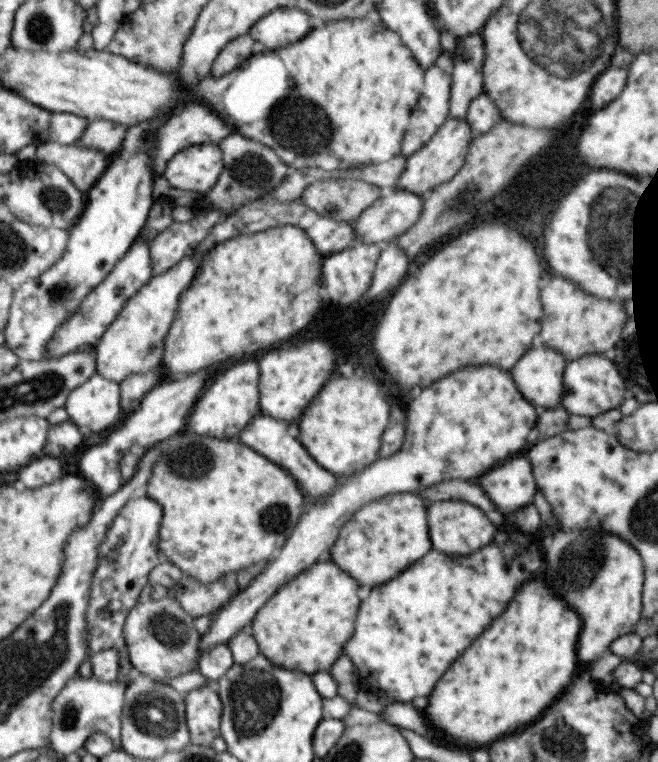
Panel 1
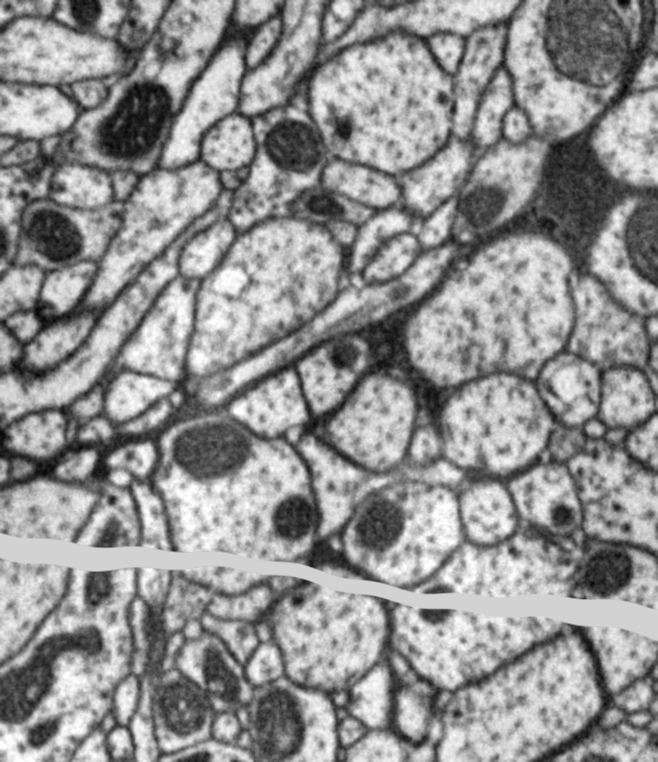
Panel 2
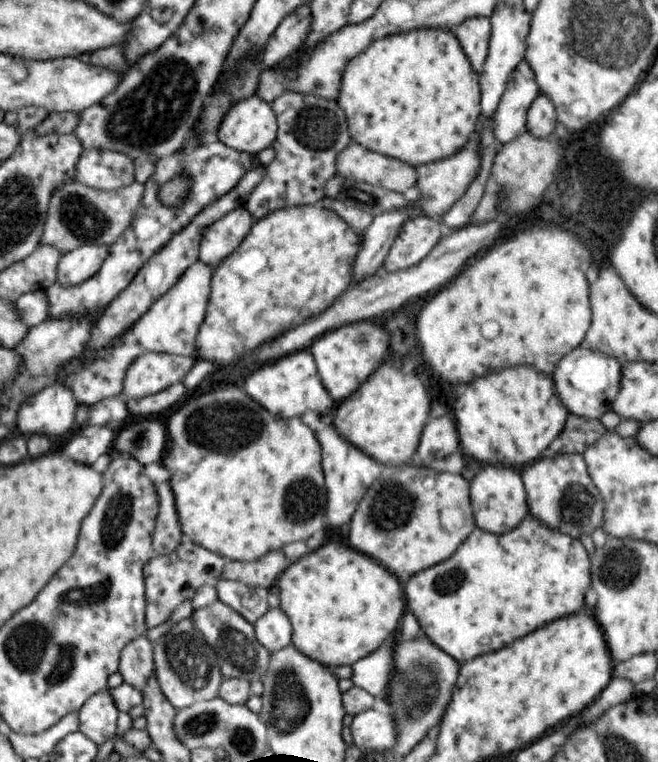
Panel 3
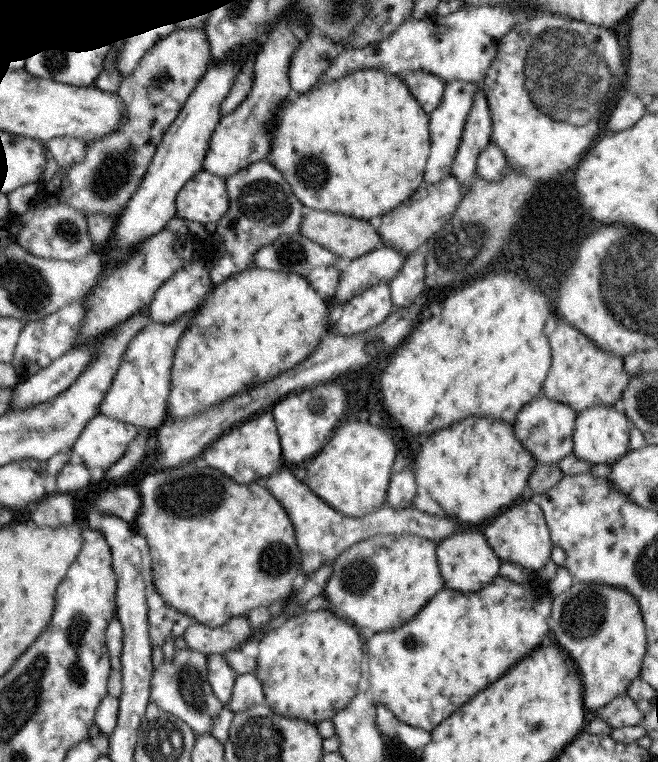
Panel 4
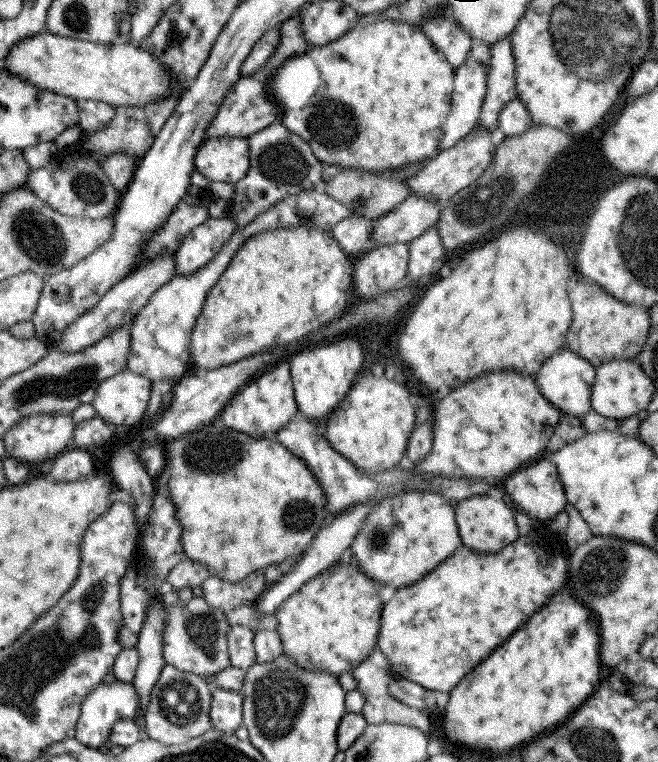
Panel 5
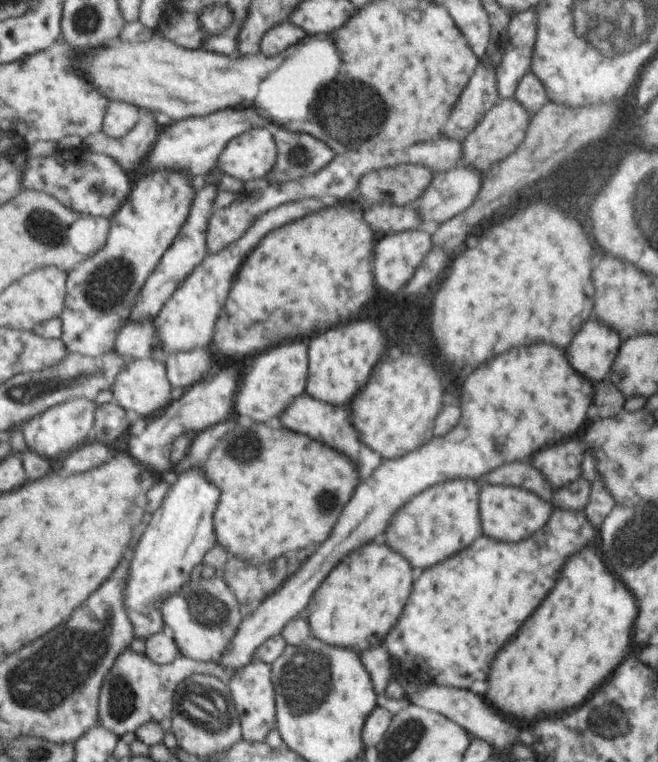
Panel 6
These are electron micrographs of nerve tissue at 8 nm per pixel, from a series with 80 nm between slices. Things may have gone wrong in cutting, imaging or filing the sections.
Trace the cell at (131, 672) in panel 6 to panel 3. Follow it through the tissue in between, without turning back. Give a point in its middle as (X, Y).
(99, 718)

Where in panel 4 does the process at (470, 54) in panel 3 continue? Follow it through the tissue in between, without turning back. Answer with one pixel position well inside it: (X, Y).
(428, 89)

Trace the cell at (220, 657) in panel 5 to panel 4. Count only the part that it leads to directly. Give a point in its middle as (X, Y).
(182, 686)

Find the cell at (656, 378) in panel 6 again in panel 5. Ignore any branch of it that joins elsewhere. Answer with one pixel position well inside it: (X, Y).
(622, 389)

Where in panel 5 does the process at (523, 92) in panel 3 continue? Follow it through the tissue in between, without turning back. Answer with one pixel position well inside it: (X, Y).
(502, 84)

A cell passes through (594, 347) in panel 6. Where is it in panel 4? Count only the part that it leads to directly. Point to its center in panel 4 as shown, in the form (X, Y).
(547, 427)

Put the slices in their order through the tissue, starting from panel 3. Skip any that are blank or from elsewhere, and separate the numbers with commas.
3, 2, 4, 5, 1, 6

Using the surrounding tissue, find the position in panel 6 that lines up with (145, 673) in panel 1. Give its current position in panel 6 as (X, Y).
(198, 661)

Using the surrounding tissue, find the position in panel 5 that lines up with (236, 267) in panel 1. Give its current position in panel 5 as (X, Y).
(266, 260)

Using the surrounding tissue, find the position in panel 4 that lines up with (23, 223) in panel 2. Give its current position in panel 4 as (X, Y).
(0, 277)

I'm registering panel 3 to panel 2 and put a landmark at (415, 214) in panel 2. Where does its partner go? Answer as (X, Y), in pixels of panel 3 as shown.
(434, 200)

